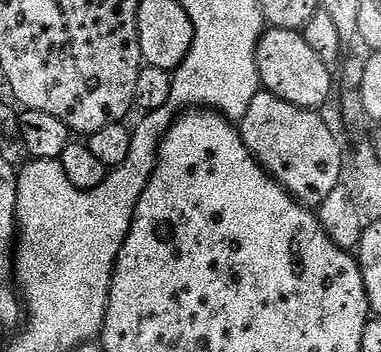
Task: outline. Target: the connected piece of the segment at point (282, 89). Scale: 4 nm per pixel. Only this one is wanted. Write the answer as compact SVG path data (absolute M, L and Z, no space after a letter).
M266 28L261 34L261 42L257 44L257 66L264 92L274 93L295 107L317 111L322 108L320 105L328 103L332 93L334 96L334 70L298 31Z

